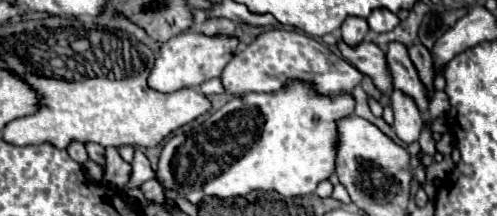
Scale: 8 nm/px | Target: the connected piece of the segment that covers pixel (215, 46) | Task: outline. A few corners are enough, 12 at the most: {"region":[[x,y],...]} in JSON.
{"region":[[180,33],[162,45],[148,85],[198,87],[236,53],[238,37]]}

